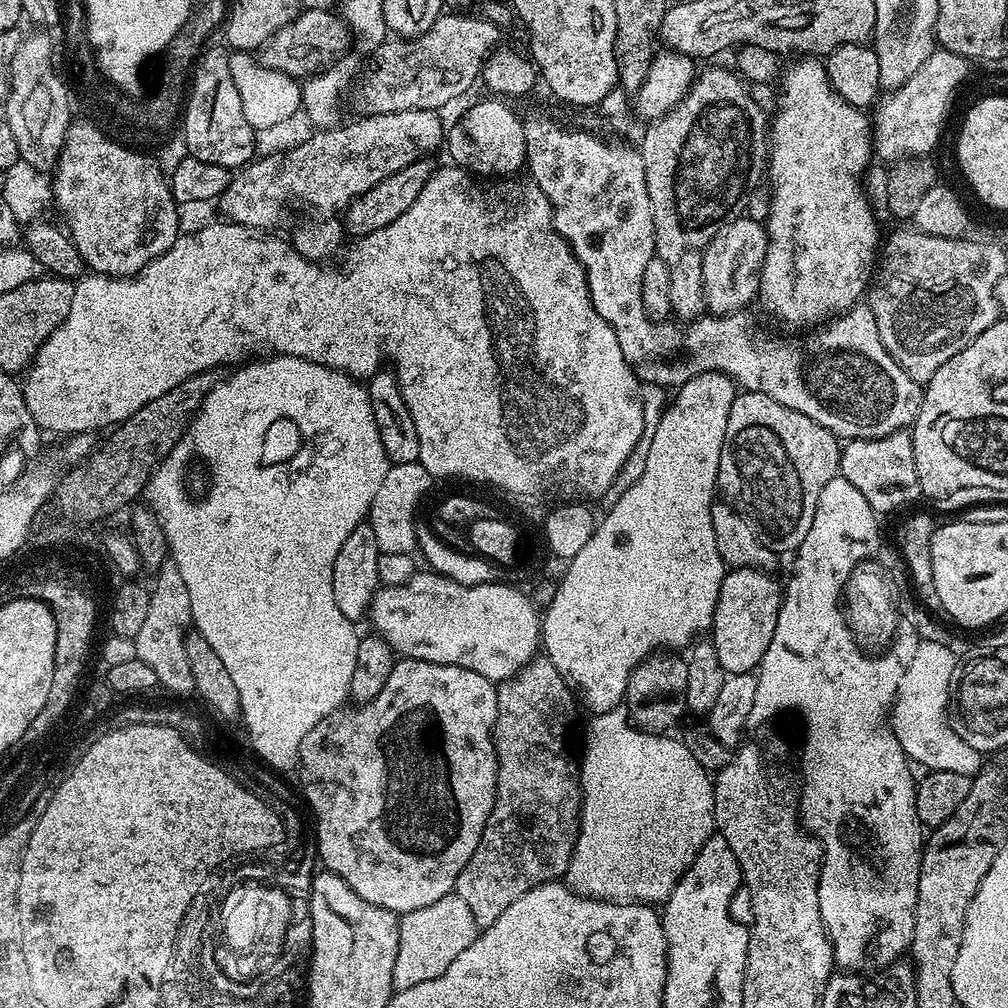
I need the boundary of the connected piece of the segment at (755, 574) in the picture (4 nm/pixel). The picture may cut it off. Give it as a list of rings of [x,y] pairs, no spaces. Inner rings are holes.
[[[734,568],[725,571],[717,606],[714,608],[710,641],[714,646],[715,653],[718,654],[722,670],[727,674],[755,673],[760,667],[762,658],[770,646],[770,638],[774,638],[774,630],[778,626],[780,617],[782,584],[781,581],[779,584],[774,577],[772,572],[763,572],[761,568]]]

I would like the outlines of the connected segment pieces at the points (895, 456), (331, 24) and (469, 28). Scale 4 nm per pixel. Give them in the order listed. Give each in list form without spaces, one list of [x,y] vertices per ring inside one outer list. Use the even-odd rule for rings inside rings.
[[[907,431],[873,440],[847,441],[840,450],[839,475],[844,476],[854,490],[860,491],[862,498],[866,498],[878,514],[892,512],[911,500],[921,499],[918,470],[914,466],[914,446]]]
[[[304,8],[299,16],[282,26],[282,30],[265,40],[264,47],[259,49],[258,59],[274,70],[297,78],[307,78],[329,67],[345,55],[350,37],[348,25],[334,13],[327,8]]]
[[[441,14],[426,34],[388,38],[379,45],[372,69],[360,80],[357,113],[394,114],[398,110],[444,110],[459,92],[477,83],[484,60],[501,43],[501,25],[472,14]]]

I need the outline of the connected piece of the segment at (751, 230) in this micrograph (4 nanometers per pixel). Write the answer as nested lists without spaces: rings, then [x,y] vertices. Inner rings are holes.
[[[737,218],[725,223],[720,233],[713,238],[710,246],[706,246],[702,258],[702,286],[704,287],[704,302],[707,311],[712,314],[727,314],[739,312],[749,307],[751,300],[755,301],[760,289],[760,267],[766,258],[768,249],[768,230],[763,223],[756,220]]]

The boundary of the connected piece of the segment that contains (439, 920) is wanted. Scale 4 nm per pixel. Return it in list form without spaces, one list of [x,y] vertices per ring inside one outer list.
[[[458,895],[438,898],[438,902],[430,902],[430,906],[422,906],[422,910],[405,912],[399,917],[400,933],[398,934],[398,958],[394,958],[393,989],[399,990],[418,986],[418,982],[430,982],[430,978],[438,978],[474,942],[478,929],[474,922],[474,914],[470,914],[470,906],[462,902]]]

